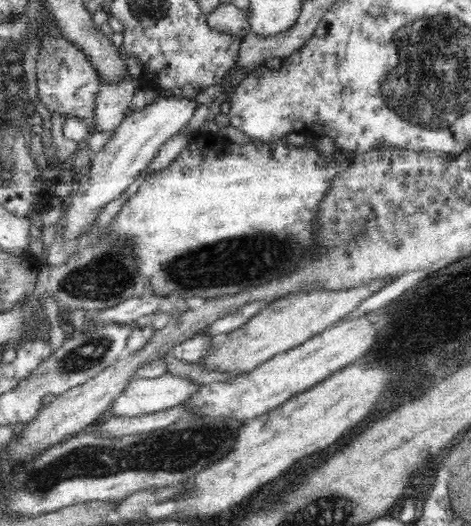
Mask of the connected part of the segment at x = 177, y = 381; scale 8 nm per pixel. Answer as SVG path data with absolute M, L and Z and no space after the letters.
M170 373L158 378L133 379L114 398L104 417L138 417L183 404L202 385Z

